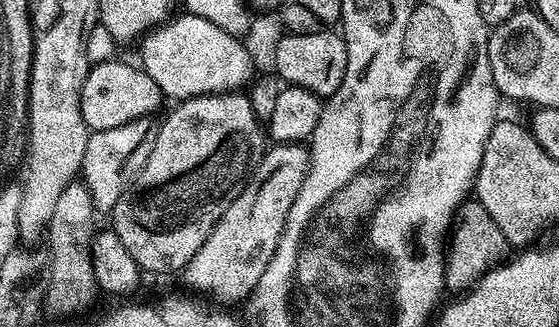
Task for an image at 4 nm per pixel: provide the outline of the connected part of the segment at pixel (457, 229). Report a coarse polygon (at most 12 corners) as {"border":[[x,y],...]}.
{"border":[[463,201],[446,247],[445,288],[461,295],[508,257],[487,208]]}

